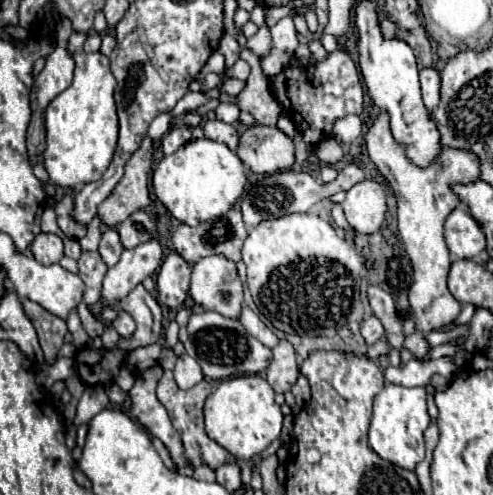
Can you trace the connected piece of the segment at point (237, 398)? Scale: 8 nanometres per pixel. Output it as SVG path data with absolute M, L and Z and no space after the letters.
M259 374L223 380L205 400L205 432L211 440L231 452L237 460L253 460L267 450L281 434L283 414L275 402L275 392Z

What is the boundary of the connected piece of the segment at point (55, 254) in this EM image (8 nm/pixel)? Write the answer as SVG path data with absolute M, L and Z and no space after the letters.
M37 234L33 244L31 244L31 252L35 256L37 262L49 266L49 264L57 264L63 258L63 242L57 234Z

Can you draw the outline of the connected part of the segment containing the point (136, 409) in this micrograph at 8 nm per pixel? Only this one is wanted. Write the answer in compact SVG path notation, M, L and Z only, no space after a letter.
M159 364L137 374L135 384L129 390L129 398L131 398L129 412L145 426L145 430L151 436L157 436L169 448L171 458L177 466L185 466L187 460L183 458L181 436L173 428L165 406L155 396L155 388L161 376L163 376L163 368Z

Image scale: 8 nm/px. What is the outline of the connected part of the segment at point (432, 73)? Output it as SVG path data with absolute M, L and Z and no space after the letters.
M425 68L419 72L421 78L421 94L423 94L423 104L433 110L439 100L441 100L441 76L435 68Z

